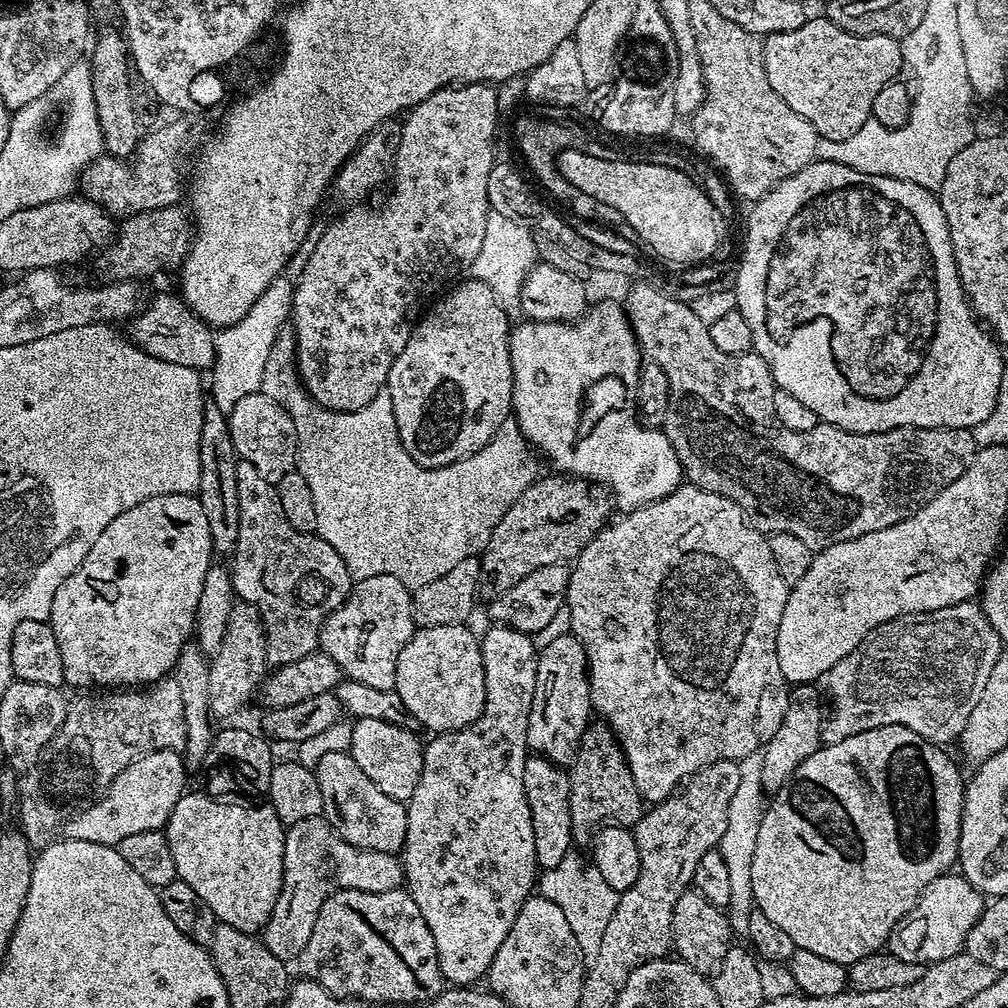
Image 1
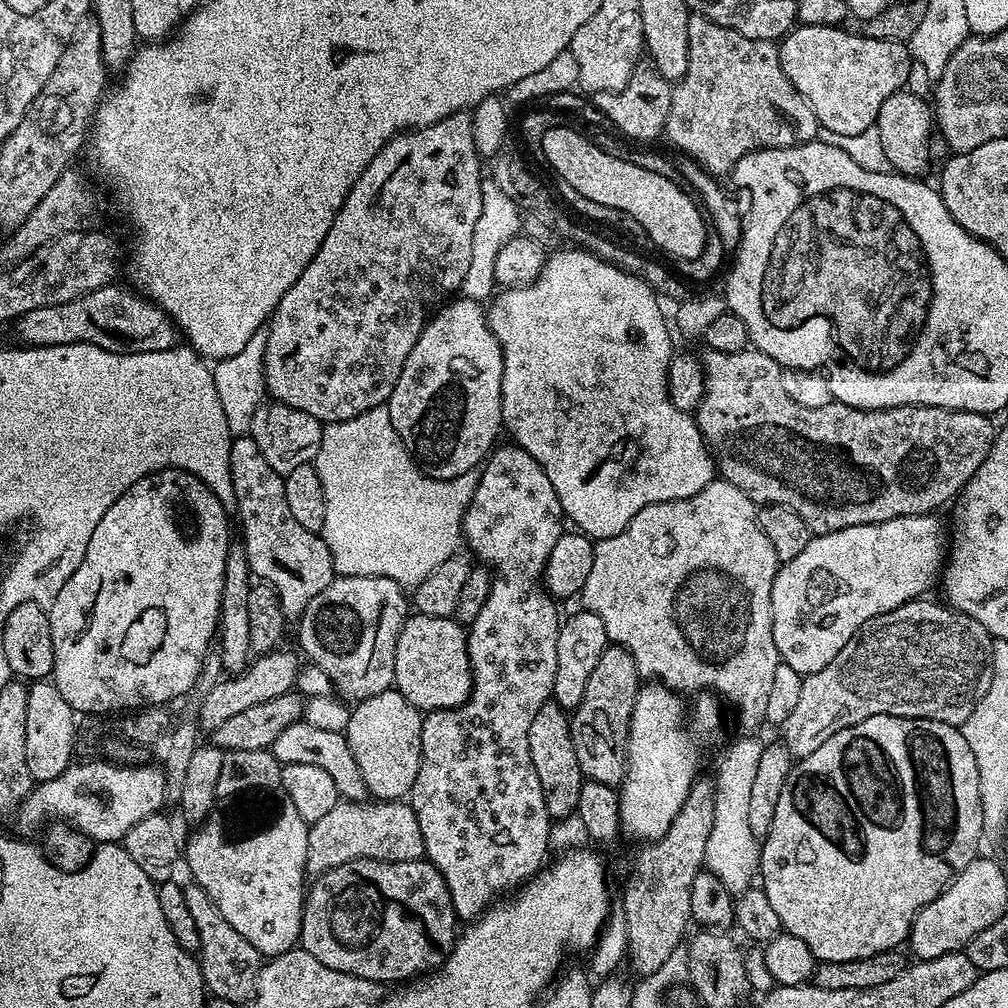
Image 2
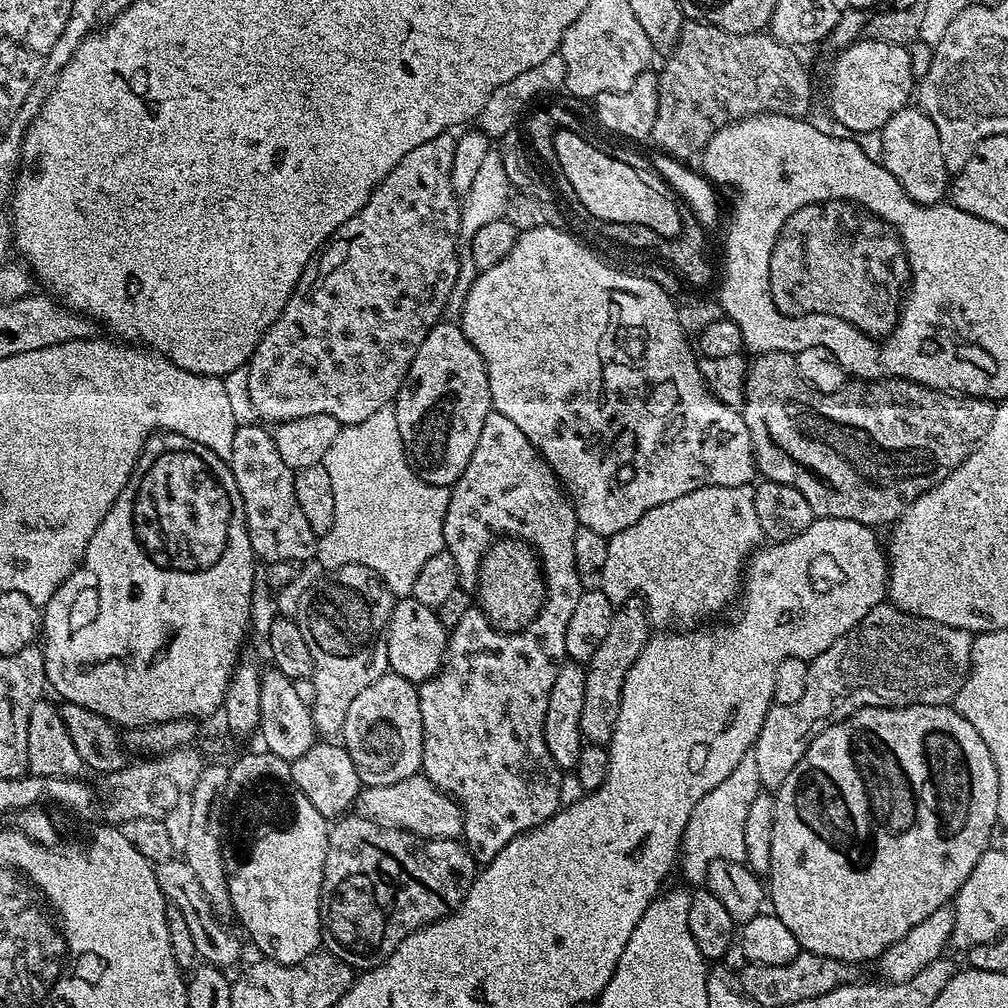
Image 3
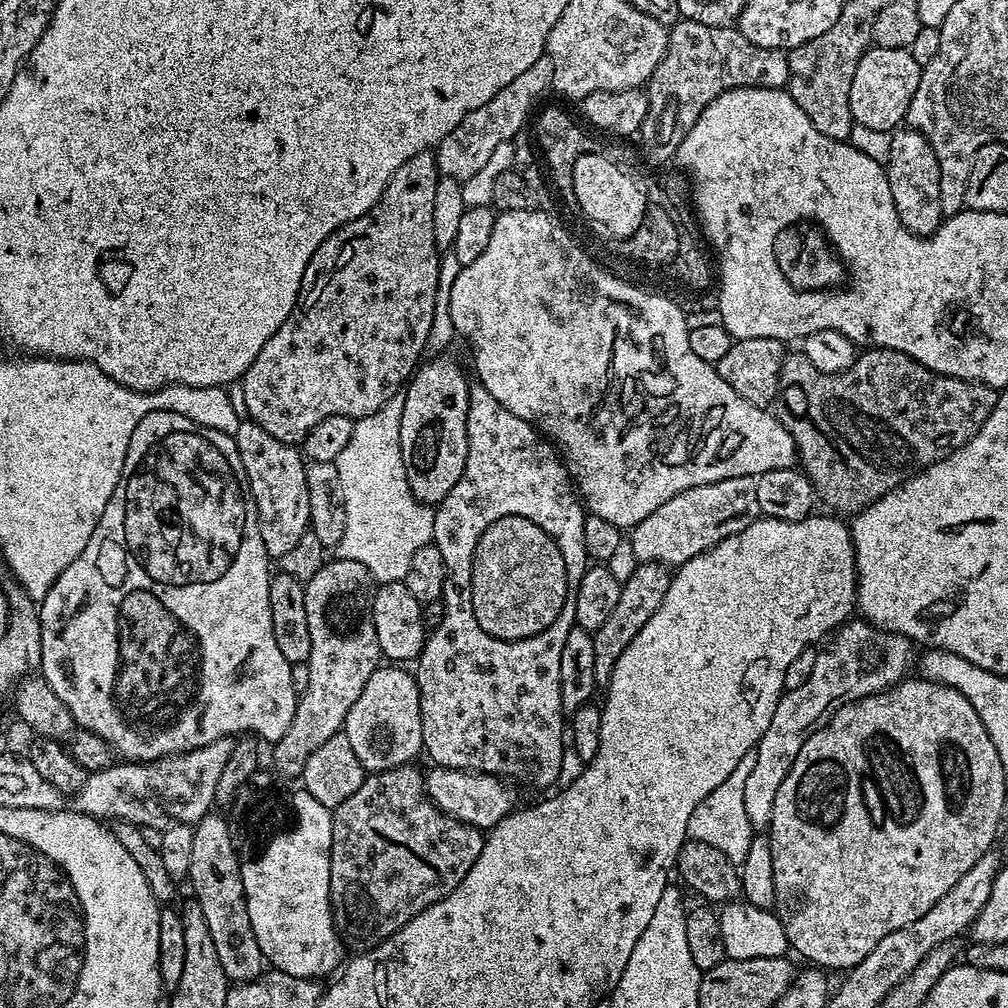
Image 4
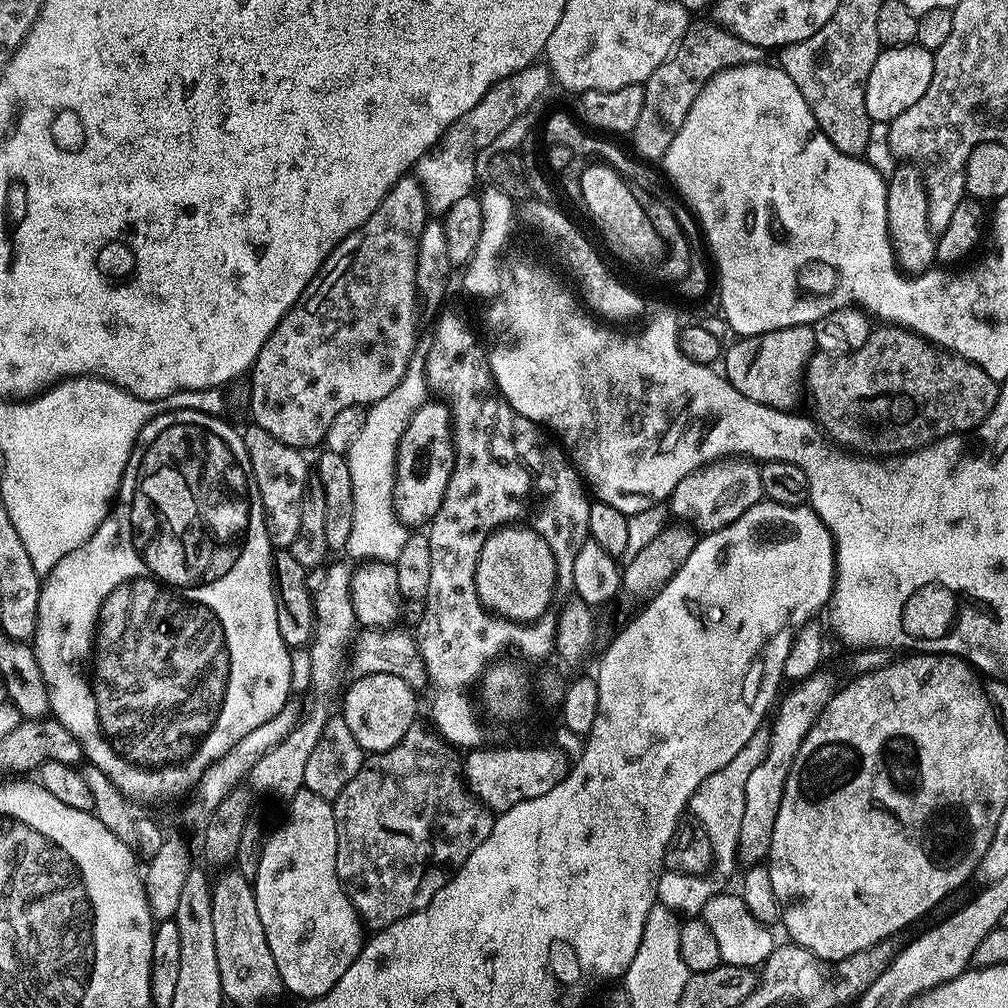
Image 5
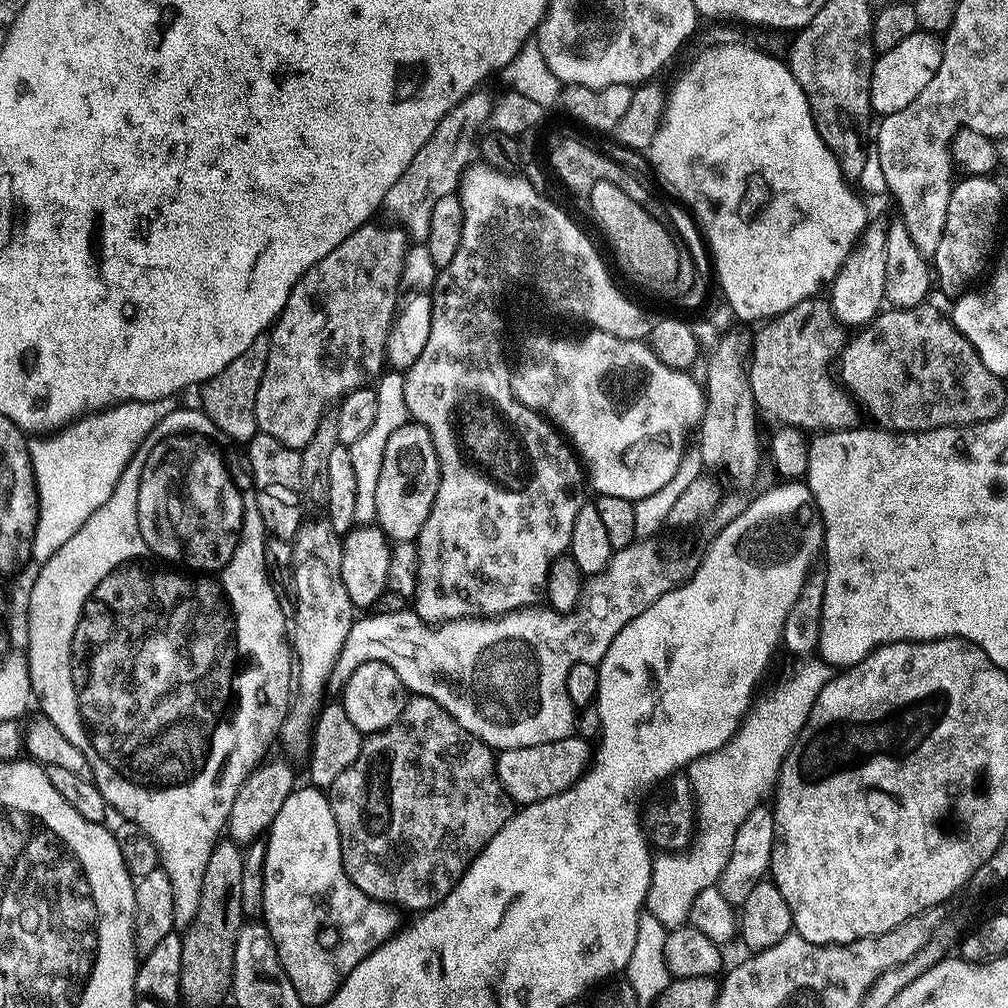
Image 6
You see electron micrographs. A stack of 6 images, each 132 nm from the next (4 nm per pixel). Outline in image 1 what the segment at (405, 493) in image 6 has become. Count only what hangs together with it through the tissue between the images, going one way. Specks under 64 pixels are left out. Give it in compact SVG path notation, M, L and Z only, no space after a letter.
M473 278L465 279L460 283L457 283L455 287L443 297L443 300L445 299L444 304L438 305L436 312L428 310L423 313L422 319L417 323L416 331L412 333L410 342L406 346L406 350L402 350L402 354L394 362L394 366L388 375L386 392L387 395L392 398L392 413L396 419L400 441L402 442L402 446L410 454L410 458L414 458L414 462L418 462L423 468L445 468L459 460L467 460L469 456L473 456L474 453L478 450L482 450L492 441L496 431L505 424L510 418L510 413L513 411L510 317L505 312L505 308L500 304L490 286L484 285L482 281Z

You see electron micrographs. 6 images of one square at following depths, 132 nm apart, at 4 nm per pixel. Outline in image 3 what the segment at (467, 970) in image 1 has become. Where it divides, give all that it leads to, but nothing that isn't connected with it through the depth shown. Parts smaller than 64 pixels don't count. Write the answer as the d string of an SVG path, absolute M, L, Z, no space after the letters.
M491 411L486 414L486 422L482 422L482 435L478 438L478 446L474 446L474 454L470 454L470 462L466 470L460 475L455 484L451 485L452 497L446 506L446 518L442 522L442 534L444 535L444 547L454 558L458 565L460 575L460 587L469 590L475 589L476 579L480 573L480 563L485 552L501 538L515 538L523 540L525 544L532 545L536 549L536 555L540 558L540 567L544 569L544 605L540 607L540 615L535 616L520 632L499 632L491 622L484 617L479 607L474 606L466 610L466 615L460 619L458 626L454 626L448 633L448 652L444 656L444 665L436 676L419 685L418 706L422 710L422 730L424 731L424 757L420 763L422 775L430 781L435 788L441 788L448 793L464 812L463 843L469 852L476 858L477 865L483 866L490 861L504 846L510 843L515 836L529 832L537 828L539 824L546 823L552 815L561 807L559 802L559 786L562 770L550 756L550 750L546 748L544 737L544 723L546 722L546 702L550 702L550 690L554 690L554 678L558 678L560 665L565 663L566 657L566 626L570 626L570 618L574 615L574 606L582 591L582 577L578 566L574 562L574 534L577 530L576 511L572 508L572 502L568 499L555 470L544 461L538 449L532 445L530 438L506 418L506 414Z

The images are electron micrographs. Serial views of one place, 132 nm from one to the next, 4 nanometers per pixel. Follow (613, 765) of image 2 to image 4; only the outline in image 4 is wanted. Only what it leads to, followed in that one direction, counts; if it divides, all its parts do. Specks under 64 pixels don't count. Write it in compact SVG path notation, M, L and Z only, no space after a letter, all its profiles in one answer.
M637 563L636 569L628 581L621 583L618 594L618 606L614 606L614 614L602 622L602 626L595 629L592 641L594 642L594 678L597 685L607 685L612 677L614 666L622 656L622 650L634 642L634 634L654 618L654 610L662 606L662 598L666 598L666 590L670 586L673 573L663 564Z

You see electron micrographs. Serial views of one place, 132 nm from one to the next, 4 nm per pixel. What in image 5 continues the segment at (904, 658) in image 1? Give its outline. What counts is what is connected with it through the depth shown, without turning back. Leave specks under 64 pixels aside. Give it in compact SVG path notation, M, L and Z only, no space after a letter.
M817 674L797 683L788 697L781 699L775 713L776 722L770 726L768 735L768 753L758 764L757 769L746 781L746 807L742 809L742 830L738 830L737 861L744 866L756 866L767 861L770 842L774 838L774 821L778 818L778 806L782 806L782 794L786 786L786 778L790 774L790 766L806 738L810 734L810 726L822 714L822 710L830 702L834 691L828 685L824 674Z

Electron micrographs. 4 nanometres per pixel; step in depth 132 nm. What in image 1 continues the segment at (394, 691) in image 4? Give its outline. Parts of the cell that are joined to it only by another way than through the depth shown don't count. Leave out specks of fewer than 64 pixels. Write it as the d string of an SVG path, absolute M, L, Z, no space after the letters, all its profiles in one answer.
M362 718L352 724L353 742L350 749L357 768L390 800L406 802L414 794L424 769L424 744L412 728L398 726L395 720Z

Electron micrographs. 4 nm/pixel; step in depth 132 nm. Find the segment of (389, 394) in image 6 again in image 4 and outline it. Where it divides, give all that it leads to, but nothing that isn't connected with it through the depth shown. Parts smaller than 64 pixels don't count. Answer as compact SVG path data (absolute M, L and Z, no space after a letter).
M397 394L374 414L356 420L349 444L334 461L346 506L346 534L342 534L339 559L362 562L376 582L403 581L415 551L432 543L436 514L414 498L408 485L400 449L403 424L404 396Z

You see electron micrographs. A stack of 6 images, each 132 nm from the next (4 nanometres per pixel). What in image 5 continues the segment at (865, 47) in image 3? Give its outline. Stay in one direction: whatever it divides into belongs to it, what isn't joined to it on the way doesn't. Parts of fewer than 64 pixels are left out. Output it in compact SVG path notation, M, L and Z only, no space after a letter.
M917 42L901 48L884 48L878 54L865 92L866 113L872 121L889 123L898 118L902 110L910 110L910 106L926 94L926 86L930 86L930 78L934 78L936 57L931 47L923 48L922 44Z

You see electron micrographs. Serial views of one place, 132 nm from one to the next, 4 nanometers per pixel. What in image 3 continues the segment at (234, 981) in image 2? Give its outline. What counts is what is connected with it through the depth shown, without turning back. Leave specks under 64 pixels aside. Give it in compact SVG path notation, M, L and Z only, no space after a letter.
M173 858L157 864L155 869L156 881L162 890L165 901L178 906L178 910L193 936L197 957L203 963L212 964L221 970L229 970L228 968L234 967L240 960L240 940L230 929L224 928L225 921L216 916L210 902L206 902L206 893L202 890L202 882L198 882L194 869L180 858Z

